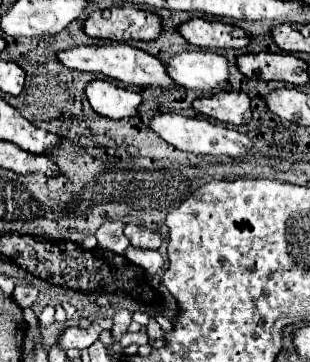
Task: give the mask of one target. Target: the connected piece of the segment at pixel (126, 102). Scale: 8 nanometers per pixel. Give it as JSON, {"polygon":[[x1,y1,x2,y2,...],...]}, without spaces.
{"polygon":[[100,78,92,80,86,86,86,96,88,96,90,106,100,116,106,116,106,118,112,118,112,120,138,116,138,108,142,104,140,94,136,94,128,88,116,86,108,80,100,80]]}

